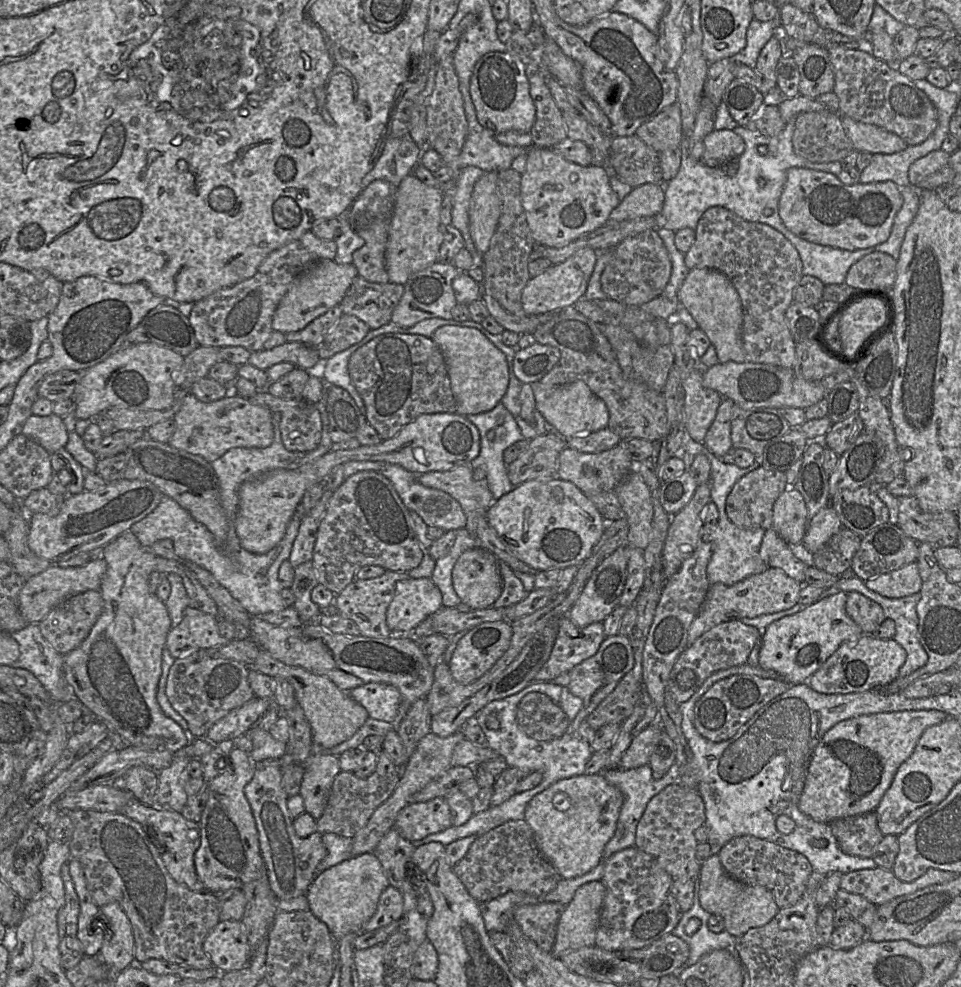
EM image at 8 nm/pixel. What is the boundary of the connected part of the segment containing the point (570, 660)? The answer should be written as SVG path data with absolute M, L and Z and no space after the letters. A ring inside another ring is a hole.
M561 617L559 630L547 662L539 670L534 682L551 682L562 673L595 655L606 638L602 622L586 627L576 626L568 617Z

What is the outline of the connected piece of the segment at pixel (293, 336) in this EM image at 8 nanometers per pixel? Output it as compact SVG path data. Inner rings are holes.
M340 305L314 319L305 328L285 334L287 342L299 342L317 348L335 326L343 312Z

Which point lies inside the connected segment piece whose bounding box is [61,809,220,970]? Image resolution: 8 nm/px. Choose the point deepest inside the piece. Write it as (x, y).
(170, 922)

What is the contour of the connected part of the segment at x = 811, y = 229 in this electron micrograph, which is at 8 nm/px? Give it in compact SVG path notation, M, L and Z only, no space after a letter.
M792 167L781 193L778 211L786 228L807 241L848 251L885 242L903 204L901 188L892 181L846 185L831 173Z

